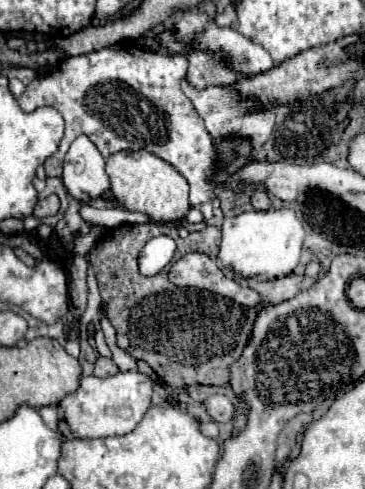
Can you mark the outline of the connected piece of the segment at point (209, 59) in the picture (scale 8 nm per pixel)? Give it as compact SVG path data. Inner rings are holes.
M191 47L189 55L189 71L187 79L197 87L203 89L207 85L225 85L237 83L243 75L231 67L231 63L223 57L223 53L209 53Z

